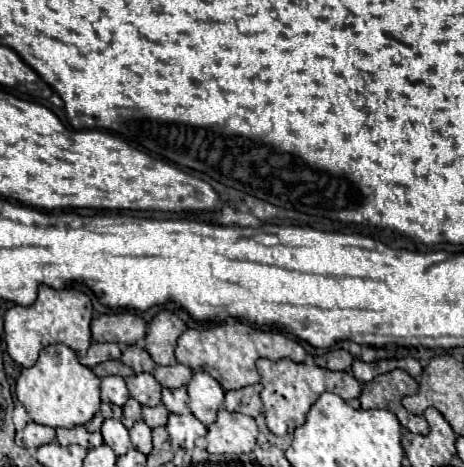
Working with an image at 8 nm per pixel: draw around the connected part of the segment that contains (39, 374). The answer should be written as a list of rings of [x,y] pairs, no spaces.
[[[66,344],[46,346],[34,366],[24,368],[16,380],[16,398],[30,418],[52,428],[72,428],[86,424],[100,408],[100,378],[78,362],[76,352]]]

